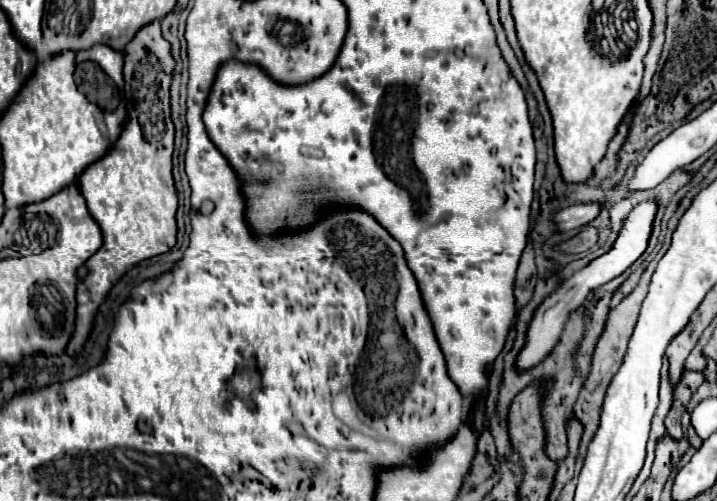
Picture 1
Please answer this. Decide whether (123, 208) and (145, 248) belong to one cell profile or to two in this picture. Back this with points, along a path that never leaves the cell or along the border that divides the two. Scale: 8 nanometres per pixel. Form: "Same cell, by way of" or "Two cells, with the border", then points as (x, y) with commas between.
Same cell, by way of (143, 226)

